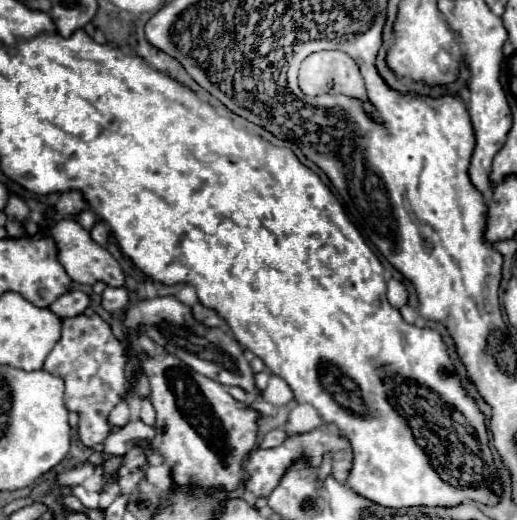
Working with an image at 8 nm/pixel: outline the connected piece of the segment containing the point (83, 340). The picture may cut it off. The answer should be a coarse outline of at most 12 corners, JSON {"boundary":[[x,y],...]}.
{"boundary":[[100,315],[62,321],[44,369],[66,383],[80,439],[108,437],[128,351]]}

